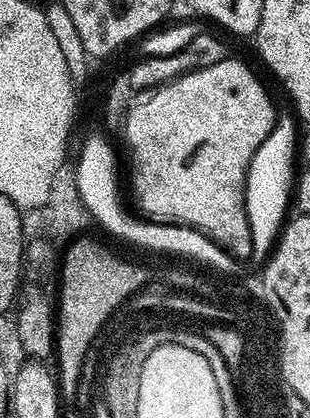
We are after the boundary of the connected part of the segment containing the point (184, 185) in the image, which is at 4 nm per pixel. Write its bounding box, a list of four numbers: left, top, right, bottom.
[122,57,278,261]

